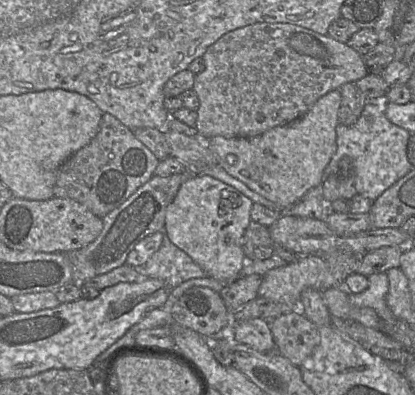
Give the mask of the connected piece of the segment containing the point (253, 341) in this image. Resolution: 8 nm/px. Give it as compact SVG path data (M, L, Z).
M260 318L236 322L230 330L230 337L259 352L274 352L276 349L270 322Z

